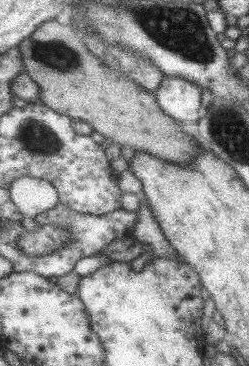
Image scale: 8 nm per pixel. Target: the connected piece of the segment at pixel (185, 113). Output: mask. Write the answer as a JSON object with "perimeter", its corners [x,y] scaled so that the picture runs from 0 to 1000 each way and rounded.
{"perimeter":[[[663,205],[622,254],[679,317],[783,336],[799,322],[791,301],[807,290],[807,243],[795,230],[731,208]]]}

